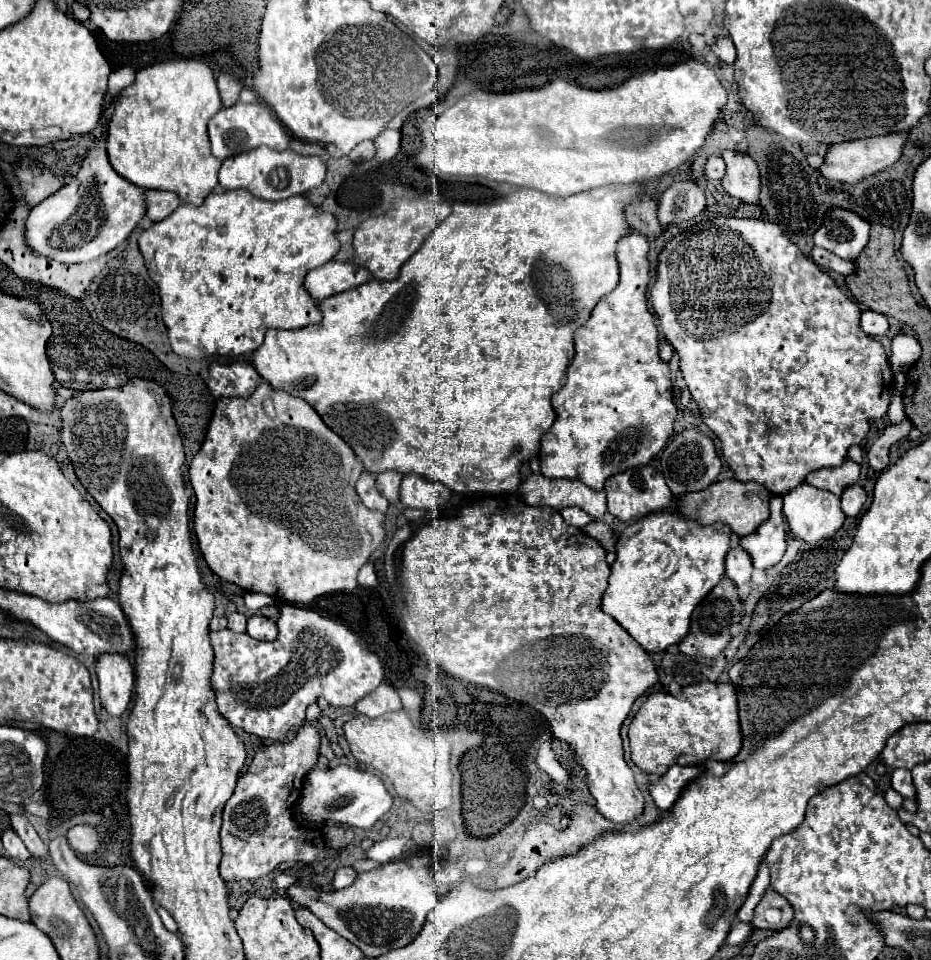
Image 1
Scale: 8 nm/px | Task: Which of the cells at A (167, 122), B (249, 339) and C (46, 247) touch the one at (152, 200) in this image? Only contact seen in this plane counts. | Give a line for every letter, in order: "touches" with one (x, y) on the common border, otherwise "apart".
A: touches (166, 190)
B: touches (168, 215)
C: touches (144, 202)

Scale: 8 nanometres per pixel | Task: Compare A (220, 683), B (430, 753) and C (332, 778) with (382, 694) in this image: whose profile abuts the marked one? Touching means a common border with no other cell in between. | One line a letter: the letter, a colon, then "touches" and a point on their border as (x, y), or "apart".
A: touches (366, 695)
B: touches (373, 717)
C: apart

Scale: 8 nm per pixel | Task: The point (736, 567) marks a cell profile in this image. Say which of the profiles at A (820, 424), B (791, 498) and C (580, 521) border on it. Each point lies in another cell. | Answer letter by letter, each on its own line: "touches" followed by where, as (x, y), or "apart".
A: apart
B: apart
C: apart

